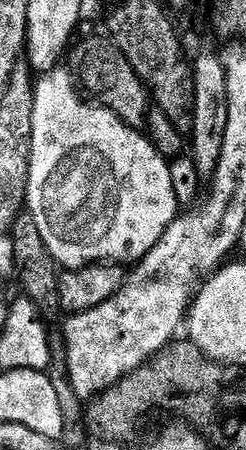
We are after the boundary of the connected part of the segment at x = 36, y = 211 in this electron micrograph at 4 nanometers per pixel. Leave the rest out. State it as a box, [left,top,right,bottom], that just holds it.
[26,65,180,268]

